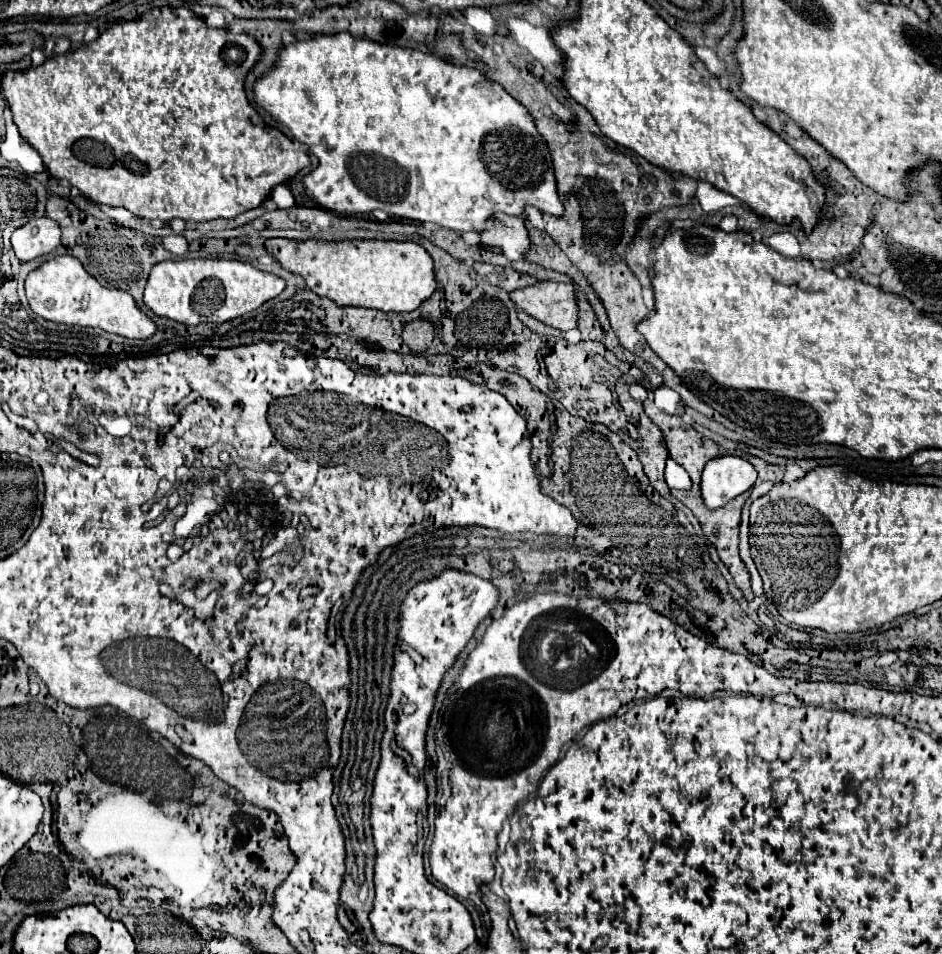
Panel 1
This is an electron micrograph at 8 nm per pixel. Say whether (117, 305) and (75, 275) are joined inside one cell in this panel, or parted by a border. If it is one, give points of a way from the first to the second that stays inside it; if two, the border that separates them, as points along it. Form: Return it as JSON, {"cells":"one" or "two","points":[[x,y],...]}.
{"cells":"one","points":[[93,291]]}

